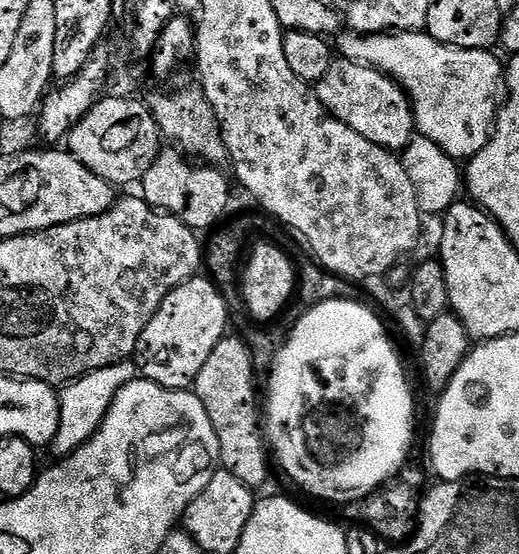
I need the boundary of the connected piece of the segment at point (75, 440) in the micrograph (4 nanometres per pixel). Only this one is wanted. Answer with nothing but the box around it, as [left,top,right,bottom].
[51,361,138,456]

